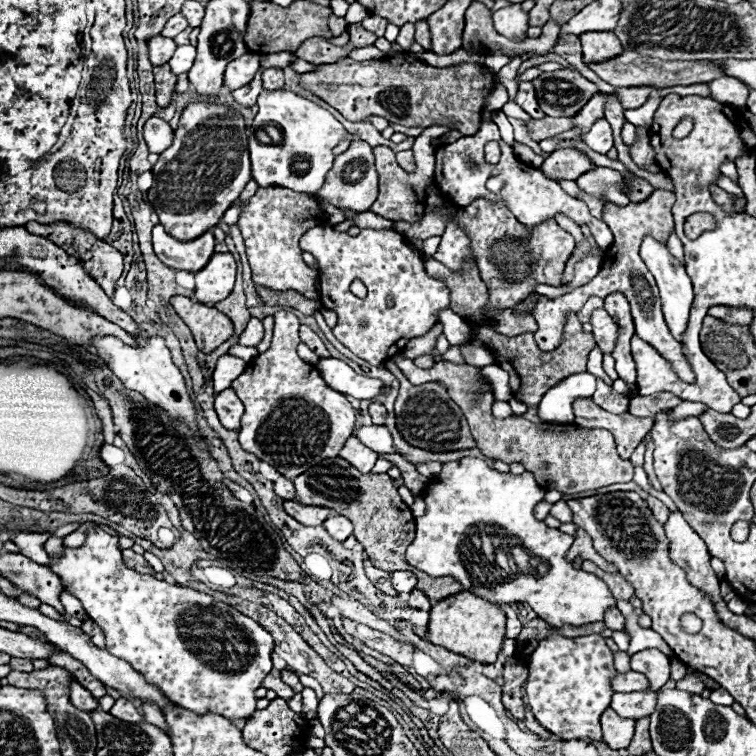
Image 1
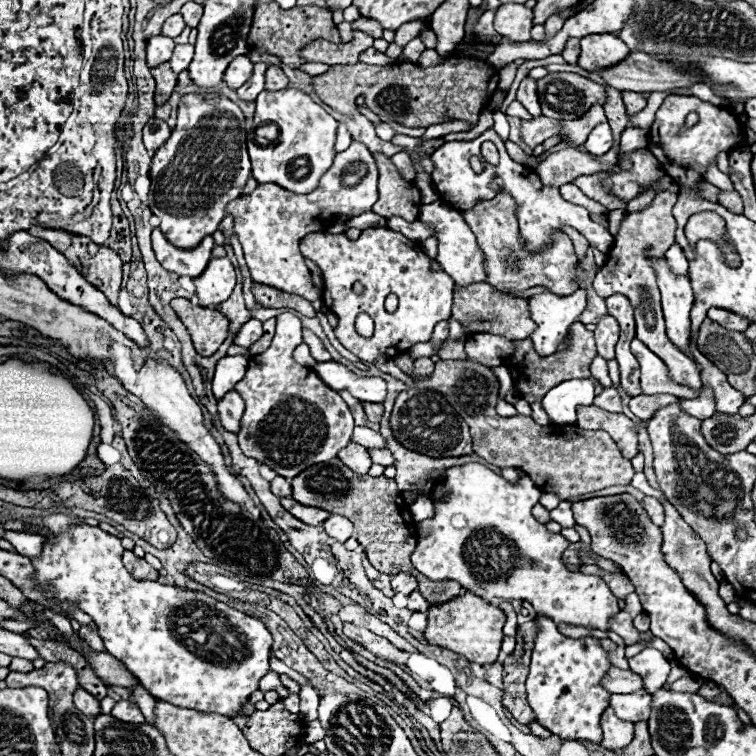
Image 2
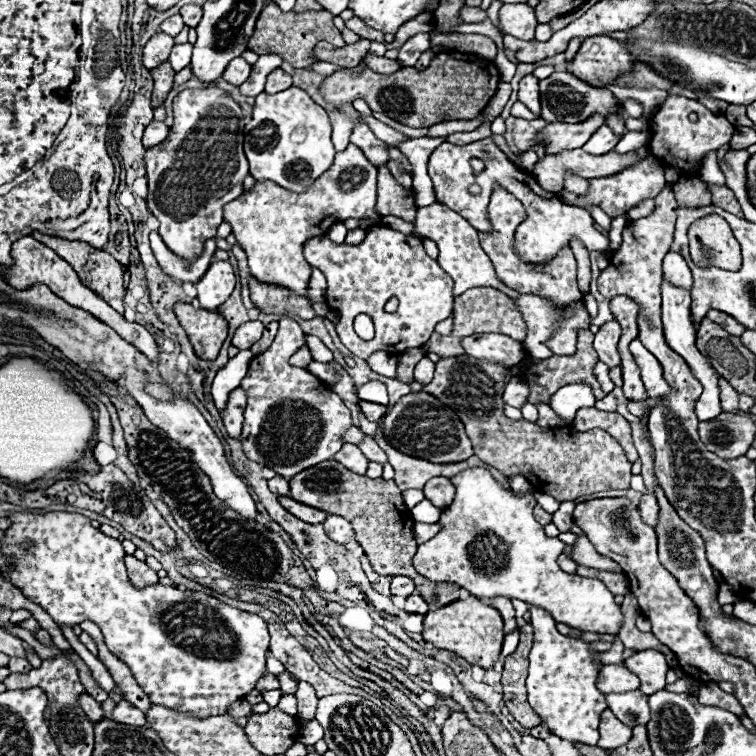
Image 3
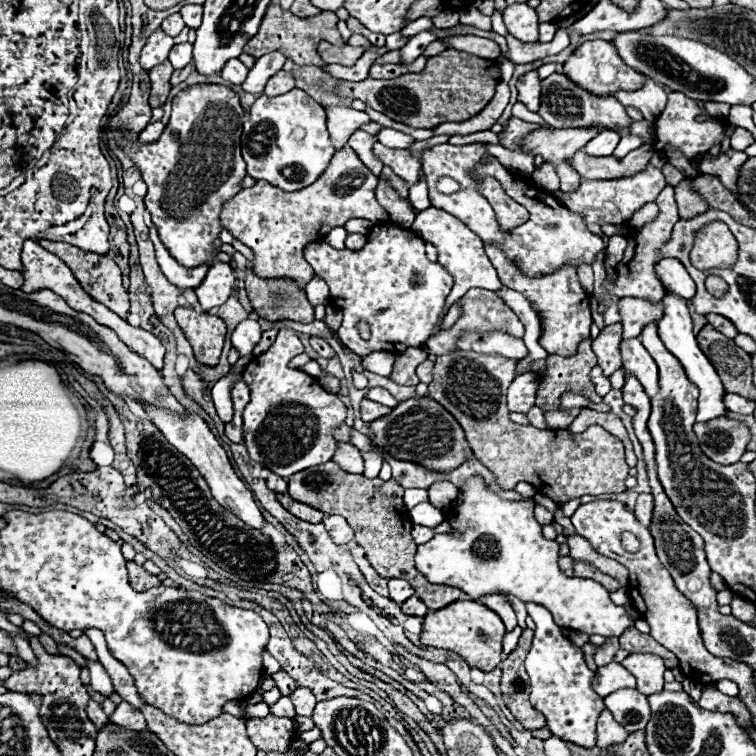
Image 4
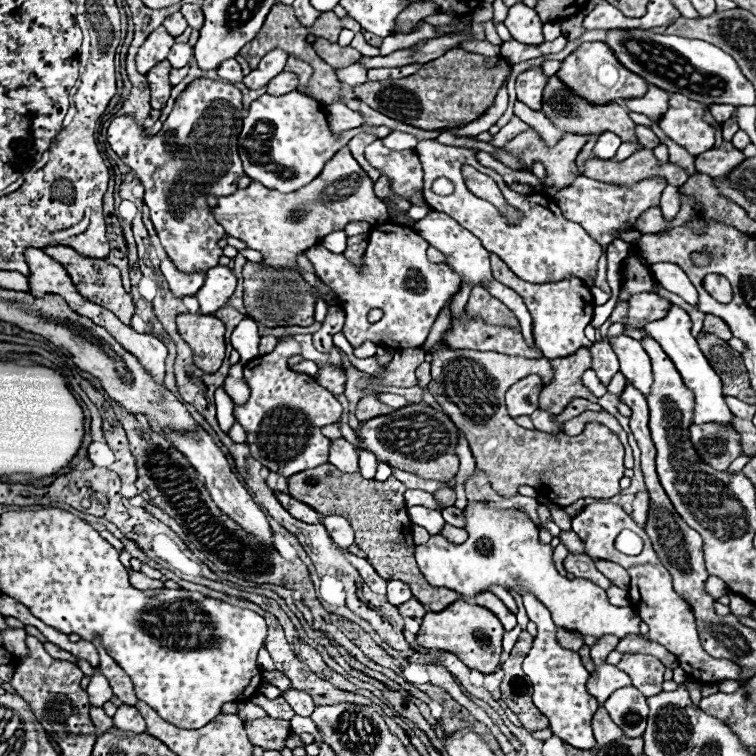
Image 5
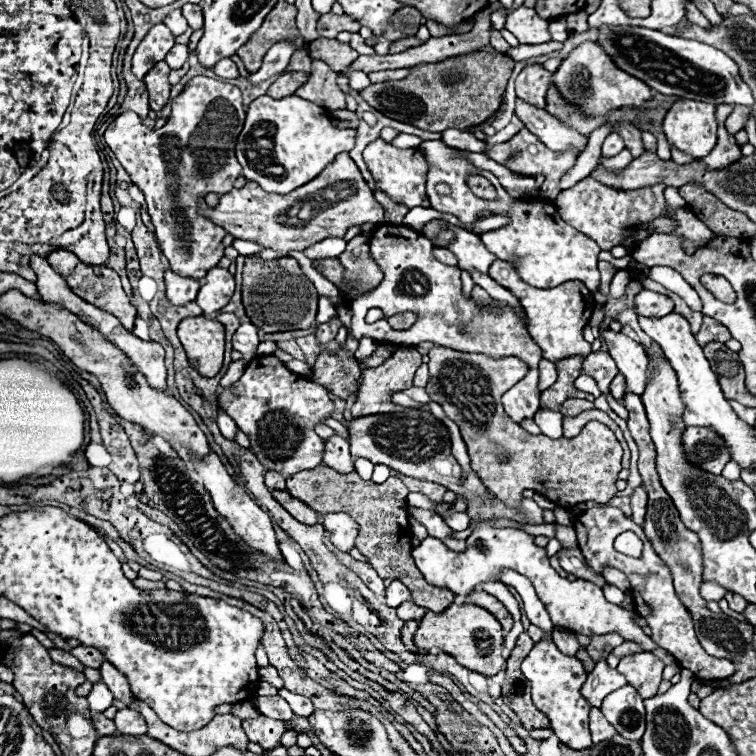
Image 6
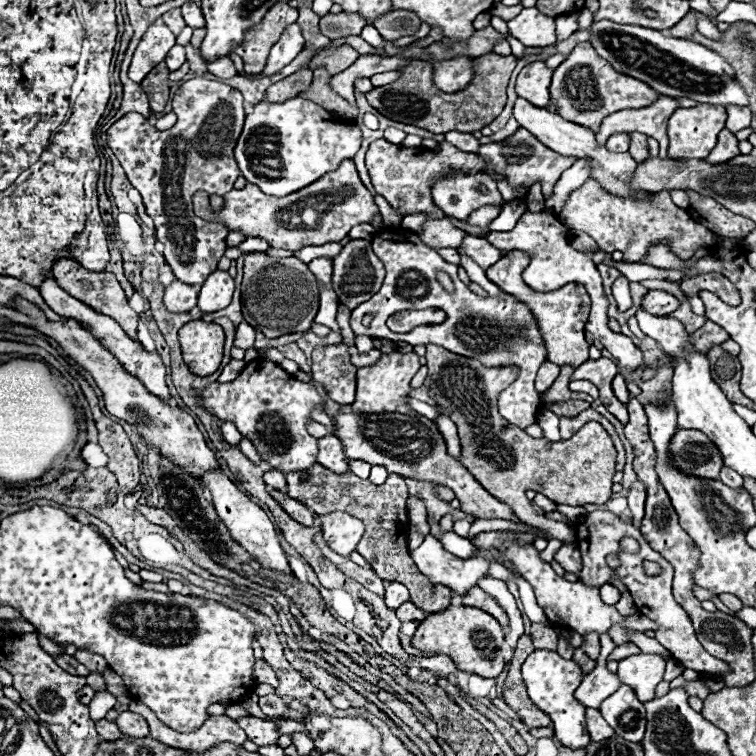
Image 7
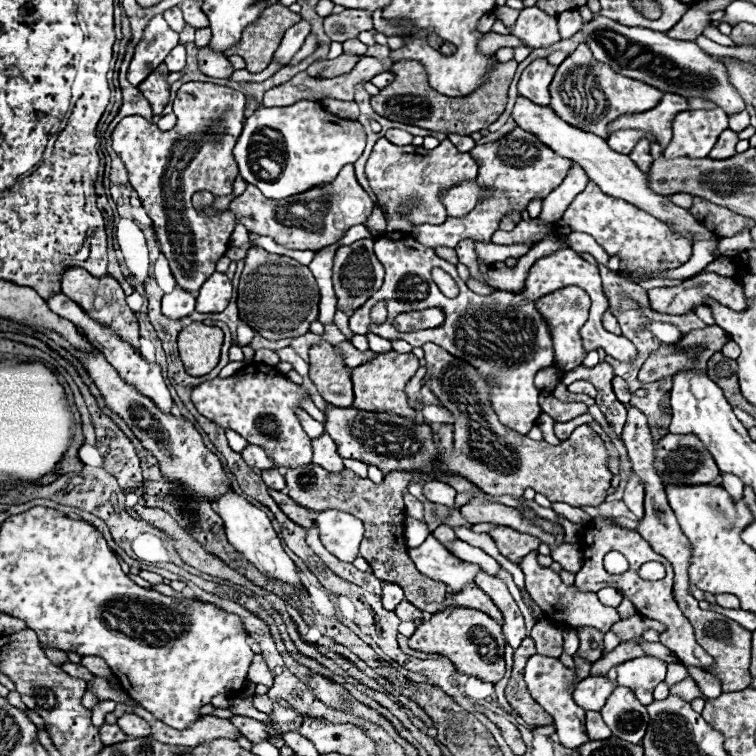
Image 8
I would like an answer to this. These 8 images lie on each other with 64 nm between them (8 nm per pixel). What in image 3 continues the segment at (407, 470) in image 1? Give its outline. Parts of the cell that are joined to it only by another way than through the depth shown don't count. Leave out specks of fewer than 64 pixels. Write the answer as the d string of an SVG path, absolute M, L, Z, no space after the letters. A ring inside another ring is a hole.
M366 438L362 444L358 444L360 450L366 454L368 460L374 460L374 462L380 462L380 464L386 464L388 462L388 456L386 452L372 440L372 438Z

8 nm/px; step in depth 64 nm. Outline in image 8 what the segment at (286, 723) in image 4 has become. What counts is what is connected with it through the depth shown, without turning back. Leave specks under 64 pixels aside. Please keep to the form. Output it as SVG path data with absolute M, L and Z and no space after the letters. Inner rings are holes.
M232 716L230 718L234 726L238 726L242 730L242 734L252 742L252 744L258 744L258 742L268 742L270 738L270 726L260 722L260 720L254 720L254 718L248 718L248 716Z

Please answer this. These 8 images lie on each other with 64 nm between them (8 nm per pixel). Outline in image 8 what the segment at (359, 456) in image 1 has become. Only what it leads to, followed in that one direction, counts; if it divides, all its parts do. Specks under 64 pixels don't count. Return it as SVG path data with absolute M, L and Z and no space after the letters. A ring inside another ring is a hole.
M322 434L320 438L314 438L312 446L314 446L314 456L312 456L314 464L318 464L318 466L322 466L324 470L330 470L330 472L344 470L344 462L338 456L336 444L328 434Z

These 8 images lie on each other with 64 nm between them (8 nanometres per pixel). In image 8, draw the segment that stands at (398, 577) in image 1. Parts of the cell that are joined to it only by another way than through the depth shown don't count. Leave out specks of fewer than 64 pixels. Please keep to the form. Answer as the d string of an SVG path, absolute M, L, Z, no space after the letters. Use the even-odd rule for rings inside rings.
M384 584L382 604L386 610L394 610L402 600L404 600L404 590L398 584Z

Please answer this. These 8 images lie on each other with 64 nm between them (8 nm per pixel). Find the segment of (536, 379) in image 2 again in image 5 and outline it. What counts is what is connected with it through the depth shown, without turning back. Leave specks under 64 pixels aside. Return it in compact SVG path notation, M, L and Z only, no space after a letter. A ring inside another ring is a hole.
M580 348L576 354L566 358L554 358L550 360L550 364L554 370L554 380L546 384L540 392L540 410L560 414L566 408L566 404L574 398L598 402L598 398L582 384L582 374L592 366L592 356L588 348Z

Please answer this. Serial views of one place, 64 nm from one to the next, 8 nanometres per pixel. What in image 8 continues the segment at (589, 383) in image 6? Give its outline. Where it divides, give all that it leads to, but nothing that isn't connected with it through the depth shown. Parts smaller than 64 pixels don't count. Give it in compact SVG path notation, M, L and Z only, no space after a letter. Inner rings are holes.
M576 380L576 382L572 382L570 386L568 386L568 390L570 392L578 392L578 394L588 394L588 396L596 396L596 388L590 384L590 382L586 382L586 380Z

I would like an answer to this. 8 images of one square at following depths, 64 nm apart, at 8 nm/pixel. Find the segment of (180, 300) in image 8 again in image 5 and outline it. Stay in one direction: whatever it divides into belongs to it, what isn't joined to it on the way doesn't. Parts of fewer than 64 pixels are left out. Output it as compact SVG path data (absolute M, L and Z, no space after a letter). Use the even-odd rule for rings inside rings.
M143 215L143 222L150 238L152 238L152 242L154 242L154 246L156 246L156 250L158 250L158 256L160 256L160 270L162 270L162 274L164 274L164 278L166 278L170 290L172 290L178 298L196 294L198 286L202 286L202 282L204 282L204 272L192 272L192 274L180 272L180 270L170 262L170 258L166 256L166 252L162 250L160 242L158 242L158 238L156 238L157 234L154 226L147 215Z

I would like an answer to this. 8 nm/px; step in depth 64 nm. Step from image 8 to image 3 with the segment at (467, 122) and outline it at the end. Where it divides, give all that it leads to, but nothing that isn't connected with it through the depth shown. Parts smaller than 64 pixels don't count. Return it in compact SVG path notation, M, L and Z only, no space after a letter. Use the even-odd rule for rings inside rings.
M446 50L434 56L426 70L416 70L412 66L404 66L394 74L378 74L368 66L362 72L354 72L348 68L336 70L326 76L320 84L320 94L334 108L342 108L356 98L368 102L372 112L388 114L388 118L402 122L412 128L428 128L444 120L472 120L482 114L486 104L496 92L500 82L500 74L490 60L480 60L474 54L462 54L454 50Z

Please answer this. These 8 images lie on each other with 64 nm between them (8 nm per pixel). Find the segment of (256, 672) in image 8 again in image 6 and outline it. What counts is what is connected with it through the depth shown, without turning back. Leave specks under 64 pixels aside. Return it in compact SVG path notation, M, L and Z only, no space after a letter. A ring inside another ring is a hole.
M272 666L258 668L258 674L260 674L262 682L268 682L268 684L272 684L276 688L284 688L284 682L282 682L282 678L280 678L280 674L278 674L276 668L272 668Z

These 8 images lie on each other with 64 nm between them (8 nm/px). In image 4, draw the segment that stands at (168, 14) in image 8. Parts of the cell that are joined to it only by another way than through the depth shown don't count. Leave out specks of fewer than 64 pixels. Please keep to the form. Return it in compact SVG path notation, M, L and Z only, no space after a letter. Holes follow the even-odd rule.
M172 14L172 16L168 16L168 18L162 22L160 28L162 28L166 34L170 34L170 36L178 36L184 26L186 26L186 24L182 22L182 16L180 16L180 14Z

